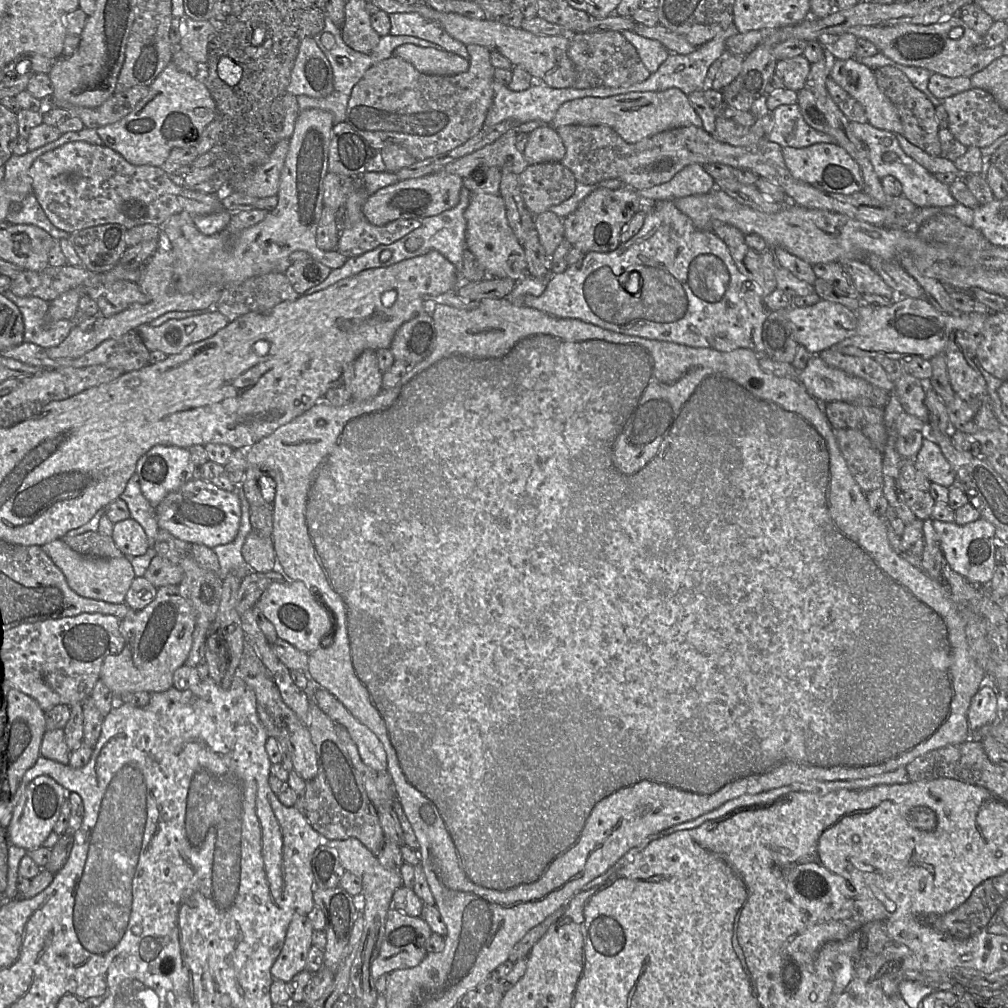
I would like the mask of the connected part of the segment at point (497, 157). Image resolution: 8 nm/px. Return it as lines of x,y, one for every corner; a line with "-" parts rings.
512,129
493,143
447,164
443,171
463,179
479,166
495,166
520,175
530,164
516,147
517,131

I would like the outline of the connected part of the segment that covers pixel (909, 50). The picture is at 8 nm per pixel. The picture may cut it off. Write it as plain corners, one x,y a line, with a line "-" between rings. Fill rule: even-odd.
955,16
929,25
898,24
889,27
860,25
848,28
845,33
869,40
877,47
879,52
896,63
925,68
931,73
951,78
971,77
1003,56
1005,51
1003,44
992,48
986,47
983,36
-
952,28
962,28
962,36
958,39
952,39
949,36

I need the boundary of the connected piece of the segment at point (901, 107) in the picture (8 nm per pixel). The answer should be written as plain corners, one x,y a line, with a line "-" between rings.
883,66
873,70
879,89
886,95
898,110
903,126
903,136
914,146
931,156
940,156
941,147
938,139
939,125
935,116
935,106
927,96
913,86
908,77
899,69

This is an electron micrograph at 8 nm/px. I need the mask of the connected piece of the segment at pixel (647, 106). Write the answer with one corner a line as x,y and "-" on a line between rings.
669,88
659,92
633,91
606,98
584,97
565,102
558,109
551,126
558,129
566,125
606,125
626,142
636,143
678,127
703,127
703,122
688,96
678,88

